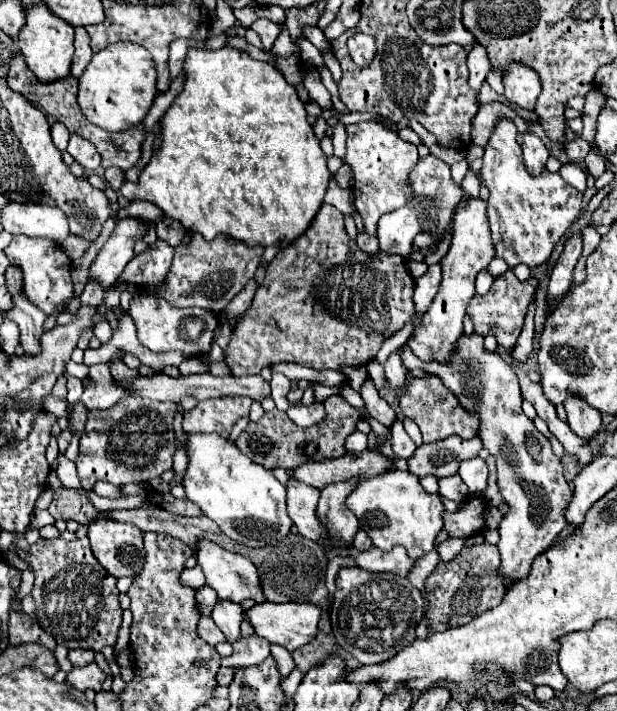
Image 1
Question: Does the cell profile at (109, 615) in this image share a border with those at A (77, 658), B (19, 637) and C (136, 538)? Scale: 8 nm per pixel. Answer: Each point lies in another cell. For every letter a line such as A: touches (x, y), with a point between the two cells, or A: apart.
A: touches (83, 647)
B: touches (46, 632)
C: touches (98, 560)

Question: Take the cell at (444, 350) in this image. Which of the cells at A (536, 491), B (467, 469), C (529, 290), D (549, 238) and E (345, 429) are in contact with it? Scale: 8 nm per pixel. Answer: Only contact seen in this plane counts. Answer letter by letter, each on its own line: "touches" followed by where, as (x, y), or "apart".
A: touches (437, 362)
B: apart
C: touches (468, 302)
D: touches (490, 230)
E: apart

